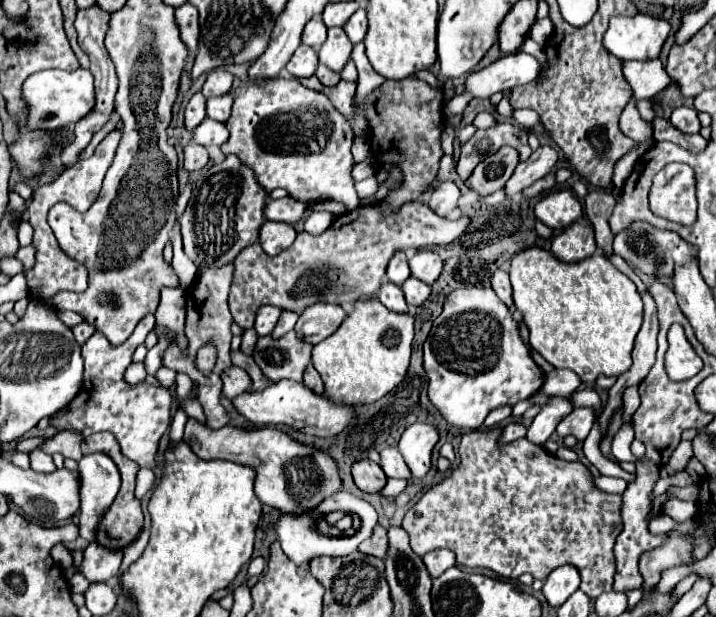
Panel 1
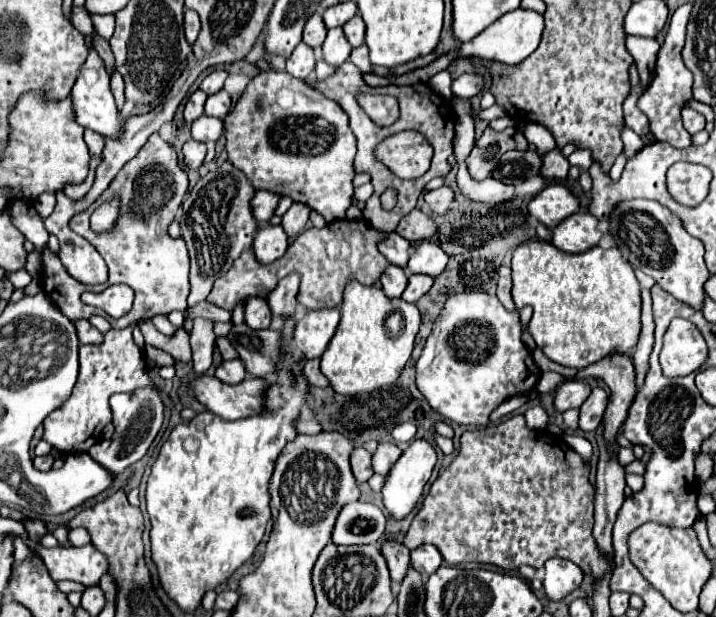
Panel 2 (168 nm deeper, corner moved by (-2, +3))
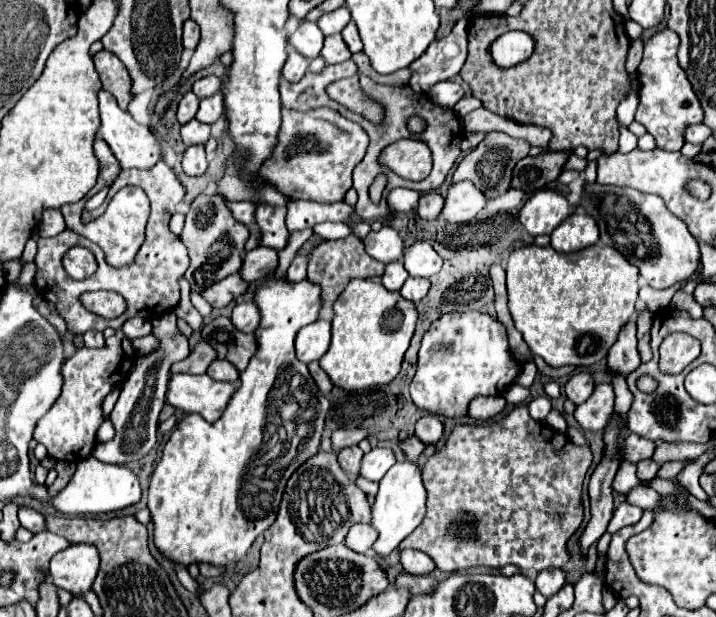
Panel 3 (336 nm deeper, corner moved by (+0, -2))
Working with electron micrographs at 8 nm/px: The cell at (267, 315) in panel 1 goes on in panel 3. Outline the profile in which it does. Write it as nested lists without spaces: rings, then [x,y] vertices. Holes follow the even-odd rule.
[[[243,302],[243,304],[237,304],[233,308],[233,314],[231,314],[231,322],[241,330],[241,332],[247,332],[247,334],[253,334],[261,322],[261,314],[259,314],[259,308],[255,302]]]

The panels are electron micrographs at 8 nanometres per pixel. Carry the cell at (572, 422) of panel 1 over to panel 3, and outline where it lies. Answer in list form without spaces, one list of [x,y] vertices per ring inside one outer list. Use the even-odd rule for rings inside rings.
[[[599,384],[593,390],[593,396],[577,406],[575,420],[579,422],[581,430],[585,432],[599,432],[605,428],[609,414],[613,412],[613,386],[611,384]]]

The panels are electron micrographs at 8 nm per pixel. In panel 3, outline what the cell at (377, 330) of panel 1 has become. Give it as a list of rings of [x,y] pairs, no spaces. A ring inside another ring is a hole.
[[[391,262],[383,274],[383,286],[387,290],[371,280],[355,278],[337,298],[333,306],[333,340],[329,350],[319,360],[321,368],[337,388],[343,388],[347,392],[365,390],[371,386],[389,384],[399,374],[403,354],[409,348],[417,324],[415,304],[399,296],[399,290],[407,278],[409,274],[403,264]]]

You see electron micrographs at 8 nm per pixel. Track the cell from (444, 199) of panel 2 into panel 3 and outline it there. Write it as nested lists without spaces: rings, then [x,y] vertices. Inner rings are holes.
[[[427,192],[421,196],[419,206],[417,206],[417,214],[425,220],[435,220],[441,214],[441,208],[445,204],[445,198],[439,196],[437,192]]]

